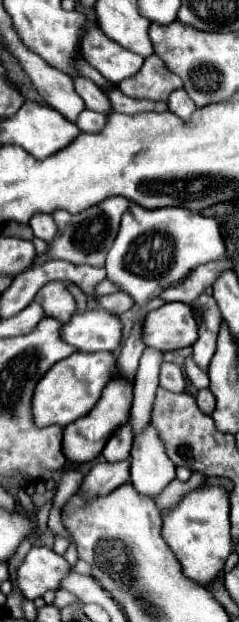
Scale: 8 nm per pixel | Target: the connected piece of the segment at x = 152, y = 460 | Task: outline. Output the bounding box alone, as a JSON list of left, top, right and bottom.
[130,422,174,498]

